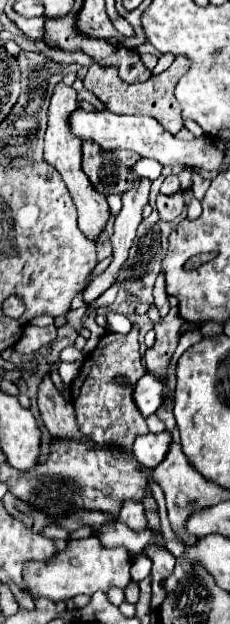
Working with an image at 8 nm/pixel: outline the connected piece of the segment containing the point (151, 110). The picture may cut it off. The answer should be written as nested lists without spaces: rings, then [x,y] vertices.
[[[175,57],[173,65],[163,71],[157,77],[147,79],[145,83],[125,83],[119,79],[117,75],[117,67],[101,67],[101,65],[93,65],[89,67],[83,83],[85,89],[91,91],[96,97],[105,104],[107,109],[119,115],[137,115],[137,113],[147,113],[151,117],[155,117],[165,129],[169,129],[173,135],[181,131],[183,127],[183,119],[181,119],[181,105],[173,95],[173,89],[177,85],[177,81],[181,79],[181,75],[187,73],[191,61],[187,61],[187,57]]]

